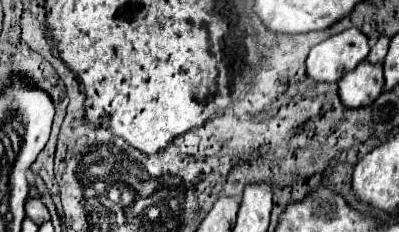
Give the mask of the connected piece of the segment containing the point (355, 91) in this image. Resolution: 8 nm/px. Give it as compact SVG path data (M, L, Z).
M369 61L359 63L339 81L339 99L349 109L371 105L383 91L383 67Z

